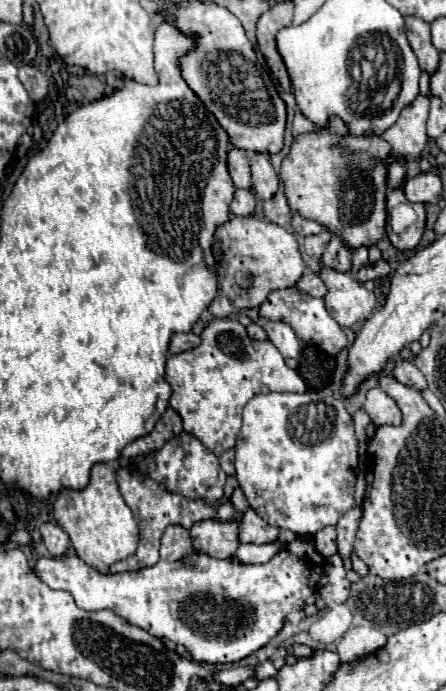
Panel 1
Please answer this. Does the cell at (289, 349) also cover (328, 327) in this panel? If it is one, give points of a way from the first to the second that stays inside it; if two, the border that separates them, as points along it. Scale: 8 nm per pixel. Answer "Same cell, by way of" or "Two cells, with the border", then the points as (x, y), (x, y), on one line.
Two cells, with the border (260, 320), (286, 322), (286, 324), (289, 324), (294, 329), (296, 336), (298, 336), (298, 338), (301, 340), (301, 343), (303, 343), (304, 346)

